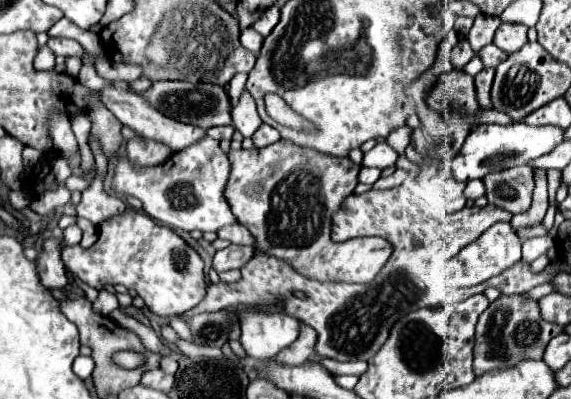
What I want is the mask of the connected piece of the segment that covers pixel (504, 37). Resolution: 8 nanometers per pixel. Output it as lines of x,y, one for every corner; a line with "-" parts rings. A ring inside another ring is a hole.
501,23
495,31
493,43
505,53
515,53
527,43
527,27
517,23

